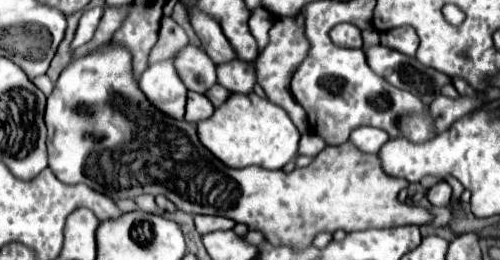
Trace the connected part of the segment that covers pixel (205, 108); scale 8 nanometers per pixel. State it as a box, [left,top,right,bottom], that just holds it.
[185,92,213,122]

